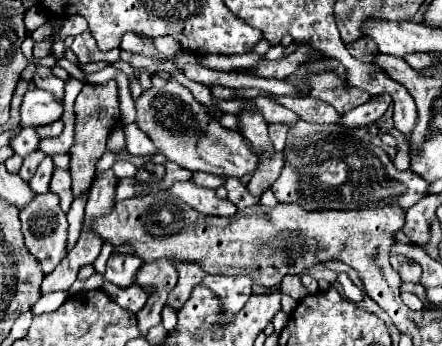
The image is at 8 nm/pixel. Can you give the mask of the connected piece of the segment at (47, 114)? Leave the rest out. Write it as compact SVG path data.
M31 89L25 93L23 105L21 105L21 125L47 125L63 115L63 105L55 99L53 93L47 93L43 89Z

